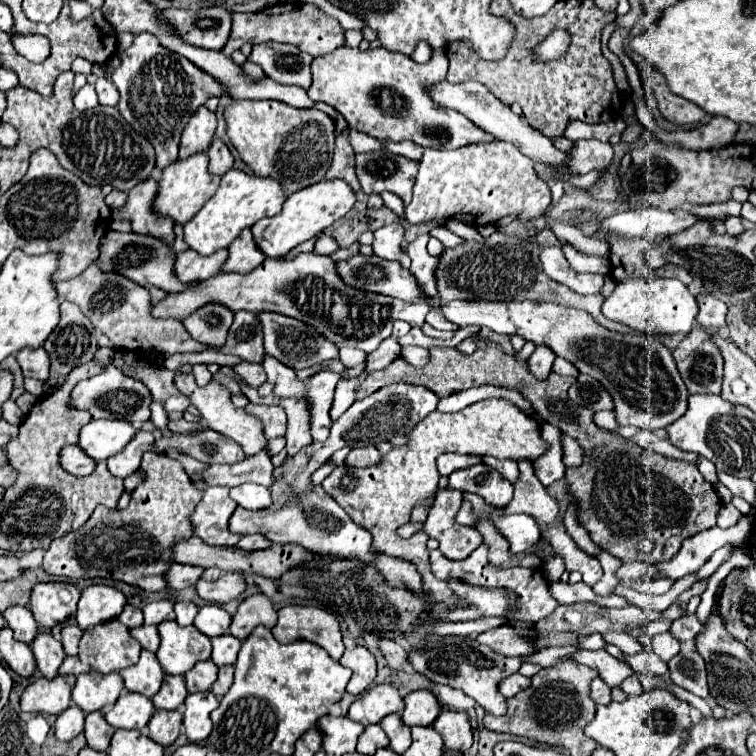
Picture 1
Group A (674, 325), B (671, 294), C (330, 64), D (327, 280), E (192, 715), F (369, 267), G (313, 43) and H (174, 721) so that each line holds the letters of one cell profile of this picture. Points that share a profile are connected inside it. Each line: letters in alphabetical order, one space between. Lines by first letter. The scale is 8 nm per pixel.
A B
C
D
E
F
G
H

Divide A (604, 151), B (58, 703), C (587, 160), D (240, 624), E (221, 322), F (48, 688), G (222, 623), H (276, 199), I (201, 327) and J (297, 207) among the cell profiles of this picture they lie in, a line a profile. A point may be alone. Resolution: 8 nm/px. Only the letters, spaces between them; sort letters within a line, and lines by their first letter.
A C
B F
D
E I
G
H
J

